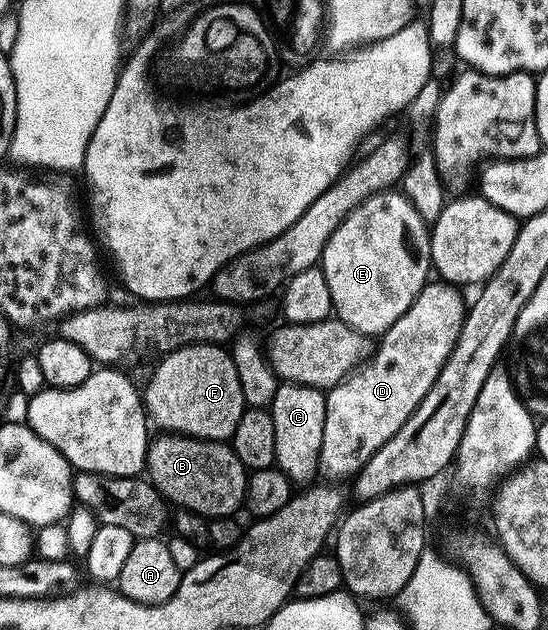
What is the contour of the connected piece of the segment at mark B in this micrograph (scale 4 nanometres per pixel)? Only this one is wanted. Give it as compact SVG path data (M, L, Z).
M162 433L159 439L151 438L146 448L145 474L167 504L203 517L230 517L243 504L248 472L236 457L233 446L212 439L196 439L189 435Z

